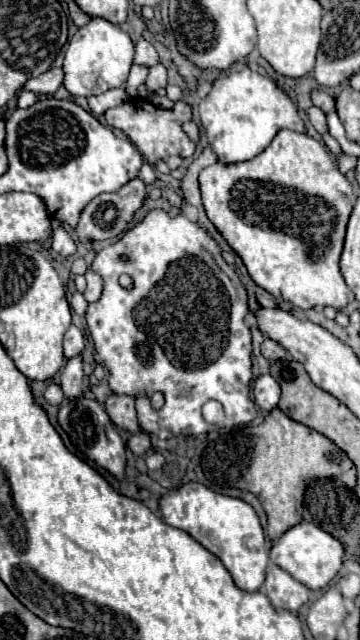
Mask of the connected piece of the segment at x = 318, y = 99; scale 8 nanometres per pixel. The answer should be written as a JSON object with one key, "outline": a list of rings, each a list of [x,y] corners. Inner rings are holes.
{"outline":[[[314,88],[312,94],[310,94],[310,98],[312,98],[312,104],[318,106],[320,110],[324,110],[324,112],[334,110],[334,98],[332,98],[326,90],[322,90],[322,88]]]}

